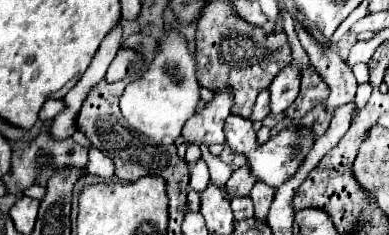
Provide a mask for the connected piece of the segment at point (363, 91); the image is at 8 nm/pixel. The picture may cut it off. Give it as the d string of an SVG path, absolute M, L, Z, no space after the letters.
M369 82L358 84L356 97L354 99L356 108L353 113L353 117L356 117L358 113L365 107L371 93L372 85Z

